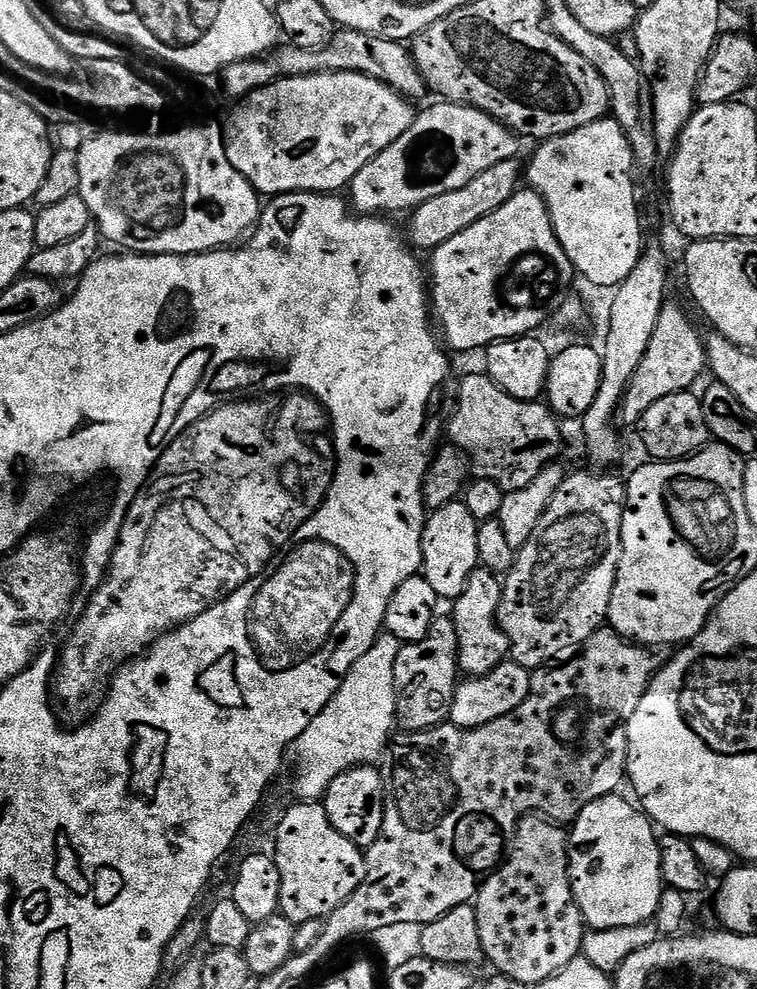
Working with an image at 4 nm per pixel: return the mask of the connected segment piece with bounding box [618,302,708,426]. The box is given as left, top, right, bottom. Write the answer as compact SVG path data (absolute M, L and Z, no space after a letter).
M665 303L664 309L658 314L658 326L654 326L654 338L650 338L650 346L642 358L642 366L634 374L624 392L624 401L620 403L618 420L621 425L639 425L642 414L666 398L666 394L687 392L692 383L706 372L708 350L705 337L700 337L694 321L688 317L688 312L680 304Z

